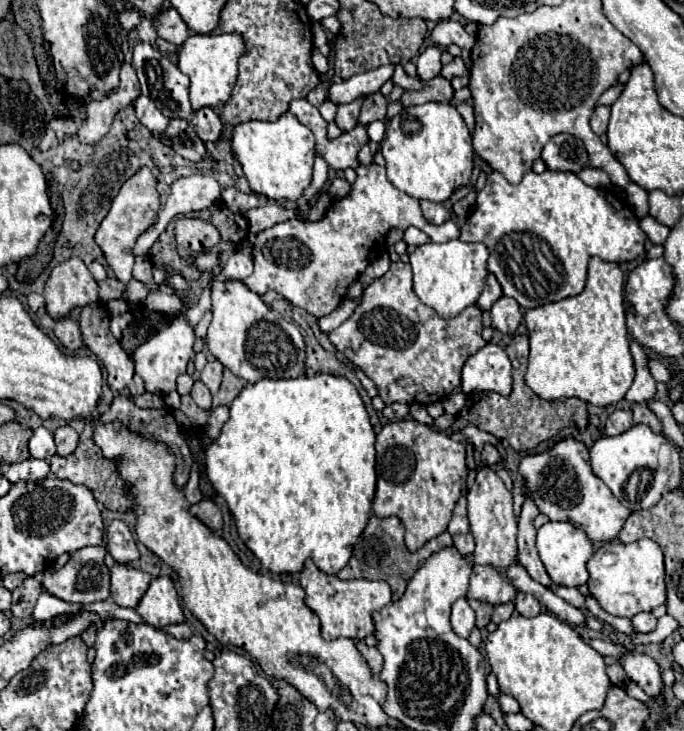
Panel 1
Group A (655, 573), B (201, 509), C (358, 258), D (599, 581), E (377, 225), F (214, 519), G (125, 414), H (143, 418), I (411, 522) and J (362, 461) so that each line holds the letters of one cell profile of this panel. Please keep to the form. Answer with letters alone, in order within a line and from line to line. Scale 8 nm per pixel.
A D
B F
C E
G H
I
J

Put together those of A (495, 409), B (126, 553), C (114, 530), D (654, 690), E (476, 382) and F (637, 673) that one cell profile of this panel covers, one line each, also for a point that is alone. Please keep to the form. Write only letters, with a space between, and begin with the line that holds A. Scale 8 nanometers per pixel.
A
B C
D F
E

